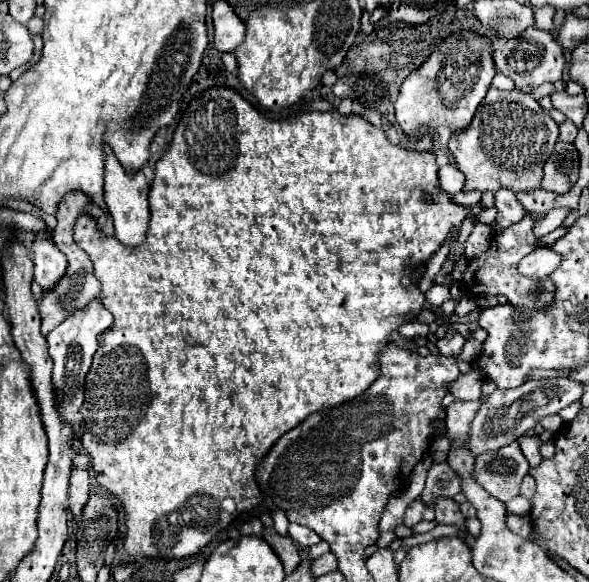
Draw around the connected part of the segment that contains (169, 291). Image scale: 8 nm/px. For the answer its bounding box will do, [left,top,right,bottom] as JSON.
[73,87,471,561]

